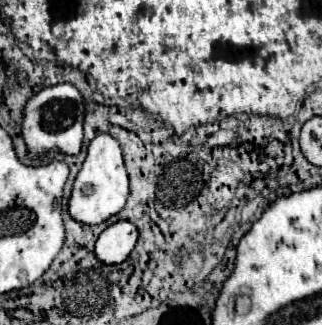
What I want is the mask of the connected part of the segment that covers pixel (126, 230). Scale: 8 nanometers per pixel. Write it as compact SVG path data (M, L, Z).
M119 220L99 236L95 256L105 264L121 264L133 252L137 240L137 226L129 220Z

